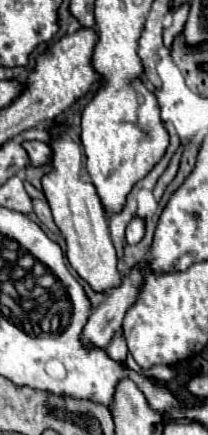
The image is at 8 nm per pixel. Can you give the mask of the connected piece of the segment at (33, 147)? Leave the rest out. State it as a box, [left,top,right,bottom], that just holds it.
[23,140,49,166]

